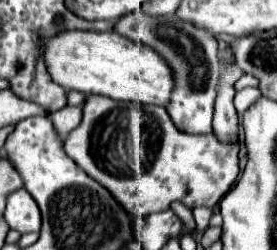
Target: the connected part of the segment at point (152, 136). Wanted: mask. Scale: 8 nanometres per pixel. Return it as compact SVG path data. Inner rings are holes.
M87 96L81 124L65 138L63 148L67 156L93 176L93 180L103 184L137 218L167 210L173 200L181 200L189 208L213 208L239 176L239 146L225 146L215 134L179 132L165 108L141 104L143 158L133 162L127 148L127 114L133 106L131 102L117 102L105 96Z

